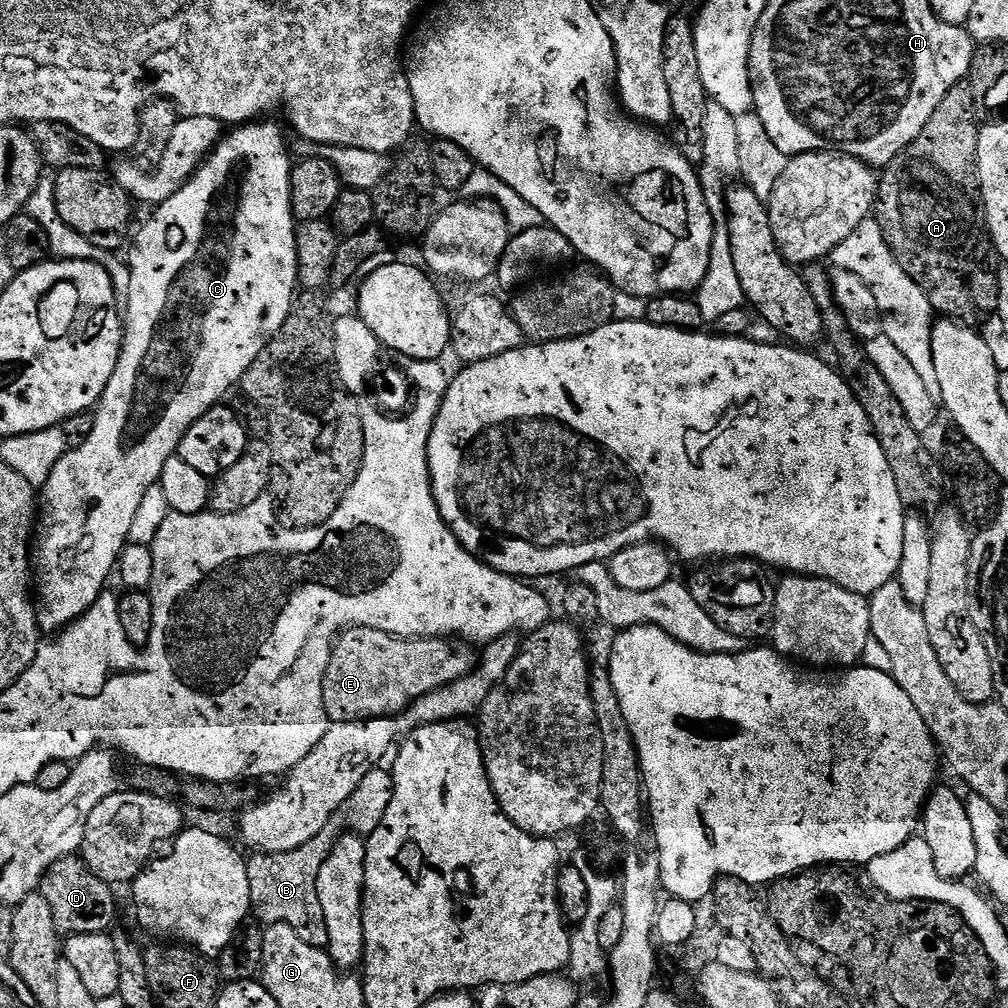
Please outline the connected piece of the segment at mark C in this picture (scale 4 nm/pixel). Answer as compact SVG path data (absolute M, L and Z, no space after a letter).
M264 118L259 122L249 122L243 126L237 127L235 130L229 131L227 135L221 139L216 148L208 157L205 158L204 163L192 176L186 186L182 186L182 190L178 190L178 194L174 194L174 198L170 198L166 202L162 202L155 209L156 212L152 216L152 220L148 220L140 228L140 233L136 236L136 249L126 256L127 264L130 268L131 275L131 299L129 310L122 316L122 323L124 325L124 341L120 347L120 361L114 370L114 374L110 378L110 382L106 386L103 396L100 397L98 407L95 409L96 421L94 422L94 430L90 430L90 438L86 438L86 442L82 442L82 446L77 448L69 448L64 453L64 457L58 462L58 466L54 466L54 470L50 470L50 478L45 482L42 495L38 500L38 523L34 528L34 543L30 548L30 564L34 569L34 592L38 597L38 612L42 617L40 620L40 631L44 634L56 634L65 626L74 623L79 616L85 616L89 610L94 606L94 602L99 598L101 592L105 591L108 580L108 575L113 575L114 569L117 567L120 559L120 552L124 549L124 545L129 543L129 536L131 534L131 526L134 523L134 516L138 511L138 506L142 503L142 498L145 497L148 488L160 483L160 475L164 469L164 463L177 455L182 438L186 434L186 430L190 430L190 426L194 426L194 422L198 422L198 418L202 418L202 414L206 414L209 410L217 407L221 403L220 400L232 387L239 385L244 379L246 370L250 370L250 366L254 362L254 358L258 358L258 354L262 354L262 350L272 340L272 335L278 331L286 322L286 318L290 314L290 306L292 305L294 297L298 292L298 281L296 275L298 274L298 254L296 253L296 225L298 223L296 216L292 213L292 169L294 167L294 160L287 156L288 144L284 141L284 132L278 125L272 121L272 118Z

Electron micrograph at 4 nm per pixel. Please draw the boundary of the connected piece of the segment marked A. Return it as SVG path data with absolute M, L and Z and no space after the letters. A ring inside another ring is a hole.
M964 82L955 84L938 102L938 110L930 114L922 134L883 169L874 209L874 219L882 226L894 258L930 298L933 313L961 322L972 322L978 316L968 285L974 245L982 236L976 171L982 124L976 121L976 112L971 88Z

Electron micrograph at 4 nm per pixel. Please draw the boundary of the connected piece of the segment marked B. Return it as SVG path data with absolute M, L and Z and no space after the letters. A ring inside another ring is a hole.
M381 766L370 770L362 782L358 782L358 790L342 802L342 806L330 818L330 822L310 842L298 846L298 850L256 854L247 861L250 878L250 898L252 899L251 915L261 925L285 924L302 938L302 942L310 942L310 946L327 949L326 918L322 918L322 906L318 902L318 870L322 870L322 862L330 854L336 839L344 833L352 833L369 837L372 831L382 822L386 814L386 806L390 806L390 798L394 794L392 773Z

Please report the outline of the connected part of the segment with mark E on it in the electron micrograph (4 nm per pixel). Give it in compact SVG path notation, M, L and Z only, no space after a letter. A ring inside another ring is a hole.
M346 628L336 637L330 666L324 675L324 705L334 724L396 716L415 700L467 676L478 663L478 652L471 643L459 638L401 638L380 628Z

